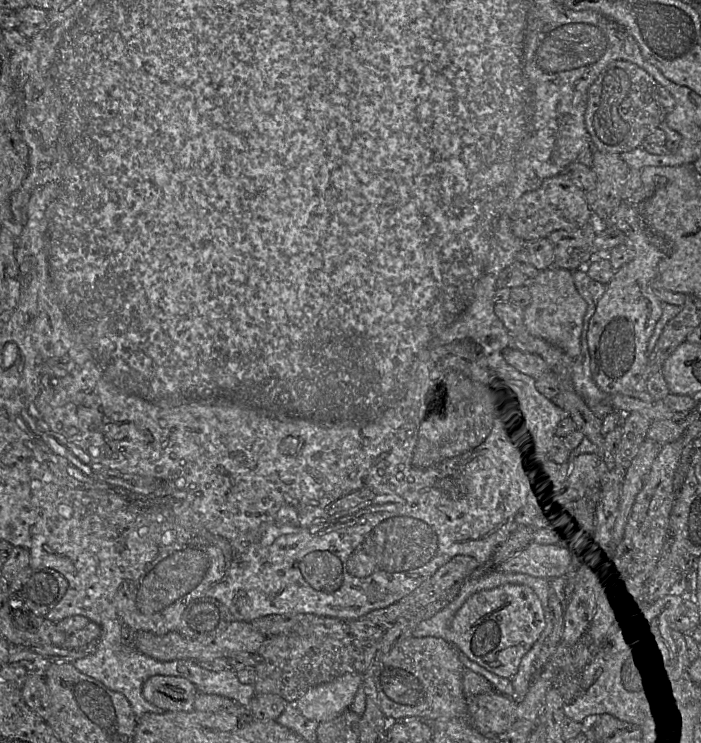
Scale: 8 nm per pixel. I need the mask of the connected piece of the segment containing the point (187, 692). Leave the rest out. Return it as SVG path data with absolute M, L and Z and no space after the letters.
M154 675L142 686L146 700L166 711L191 711L198 693L195 685L179 676Z

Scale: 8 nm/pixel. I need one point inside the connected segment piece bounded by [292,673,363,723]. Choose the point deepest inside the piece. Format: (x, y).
(324, 702)

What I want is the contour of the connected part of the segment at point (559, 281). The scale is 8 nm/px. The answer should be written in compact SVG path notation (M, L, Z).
M550 267L538 273L527 285L532 295L531 303L524 308L526 330L558 347L575 359L581 353L581 334L587 303L579 294L573 278L573 271Z

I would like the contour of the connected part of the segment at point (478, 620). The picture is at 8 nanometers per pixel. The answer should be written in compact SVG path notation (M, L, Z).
M509 583L469 597L451 621L449 643L454 644L468 659L489 672L511 679L518 672L521 659L538 640L545 627L545 612L535 592L528 586Z

